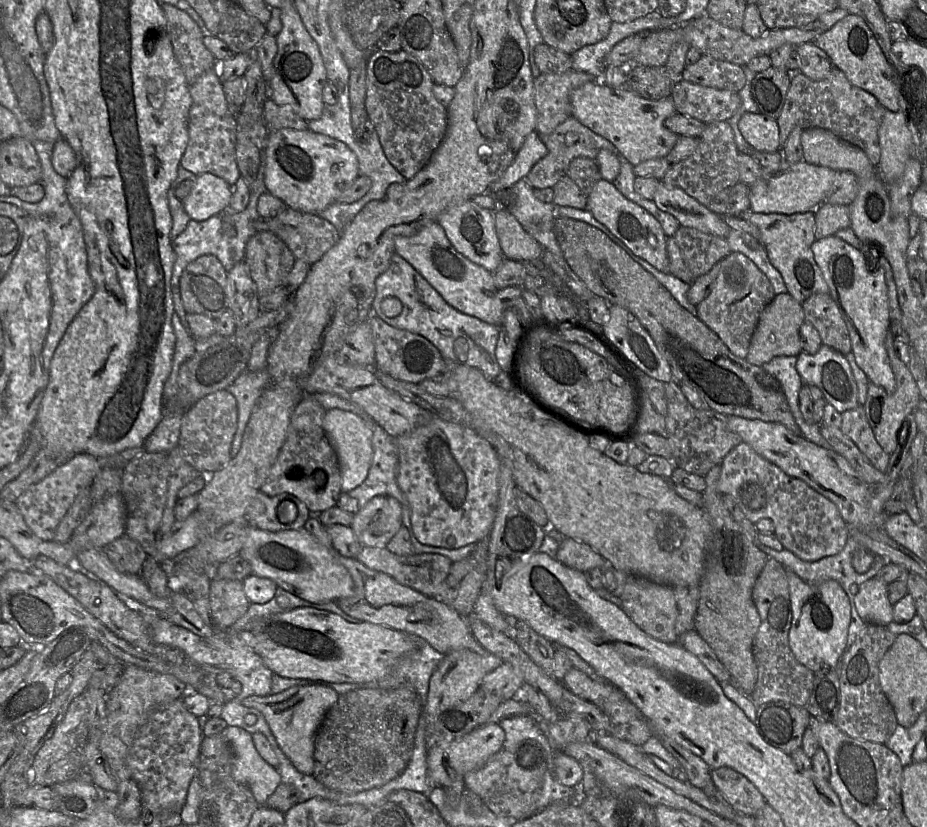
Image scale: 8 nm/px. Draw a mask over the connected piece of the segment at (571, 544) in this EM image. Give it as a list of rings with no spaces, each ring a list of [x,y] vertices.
[[[568,537],[560,539],[555,560],[582,573],[593,568],[600,568],[603,573],[603,568],[607,565],[607,561],[589,545]]]

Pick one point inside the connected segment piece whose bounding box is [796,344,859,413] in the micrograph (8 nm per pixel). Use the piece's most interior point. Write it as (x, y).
(827, 369)

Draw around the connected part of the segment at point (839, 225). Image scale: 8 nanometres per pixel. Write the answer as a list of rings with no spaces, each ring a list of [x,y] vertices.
[[[821,203],[814,216],[816,239],[834,236],[839,230],[851,227],[850,208],[846,205]]]

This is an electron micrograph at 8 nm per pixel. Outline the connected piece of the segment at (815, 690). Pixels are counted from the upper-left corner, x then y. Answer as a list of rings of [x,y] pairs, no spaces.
[[[843,656],[839,657],[835,669],[814,673],[813,687],[805,706],[812,717],[833,721],[840,705],[839,674]]]

